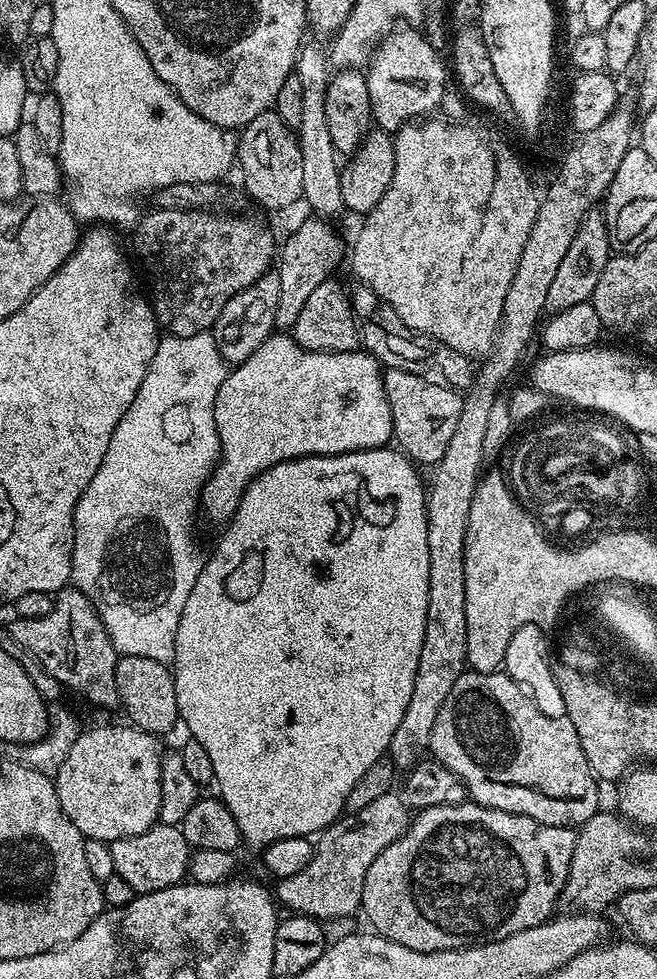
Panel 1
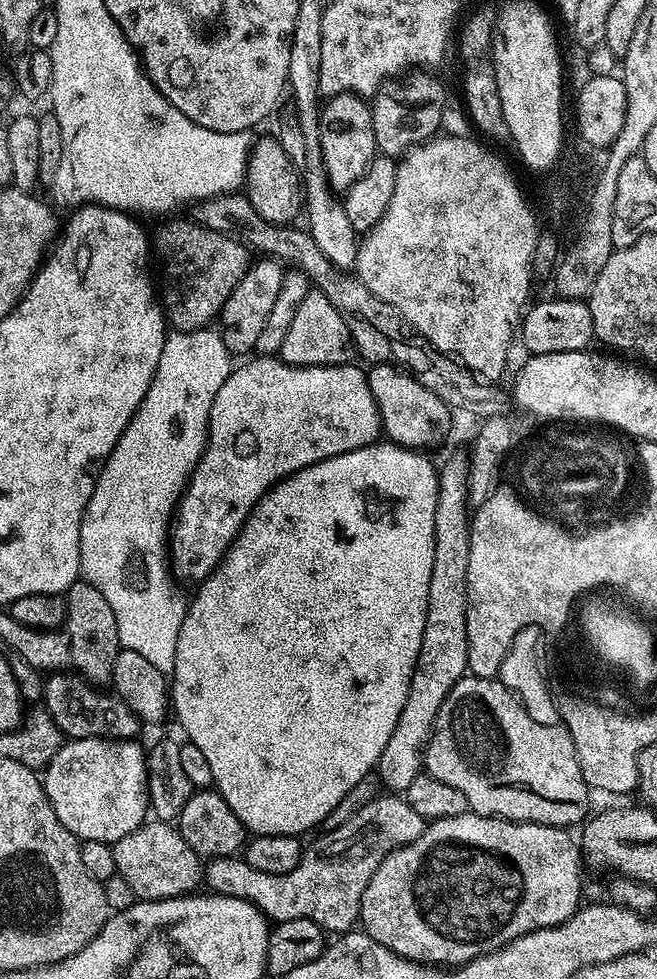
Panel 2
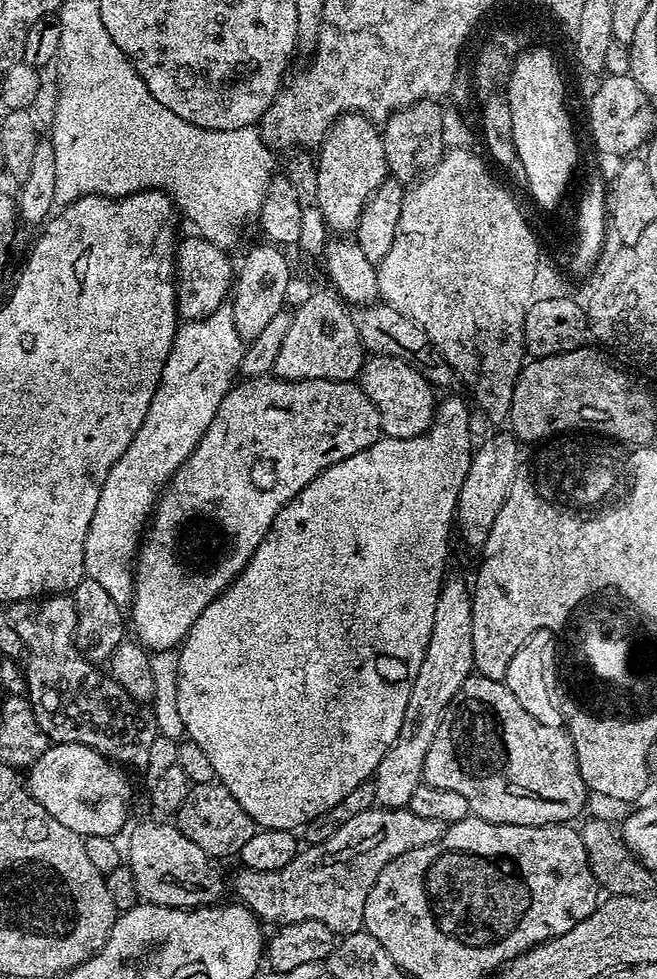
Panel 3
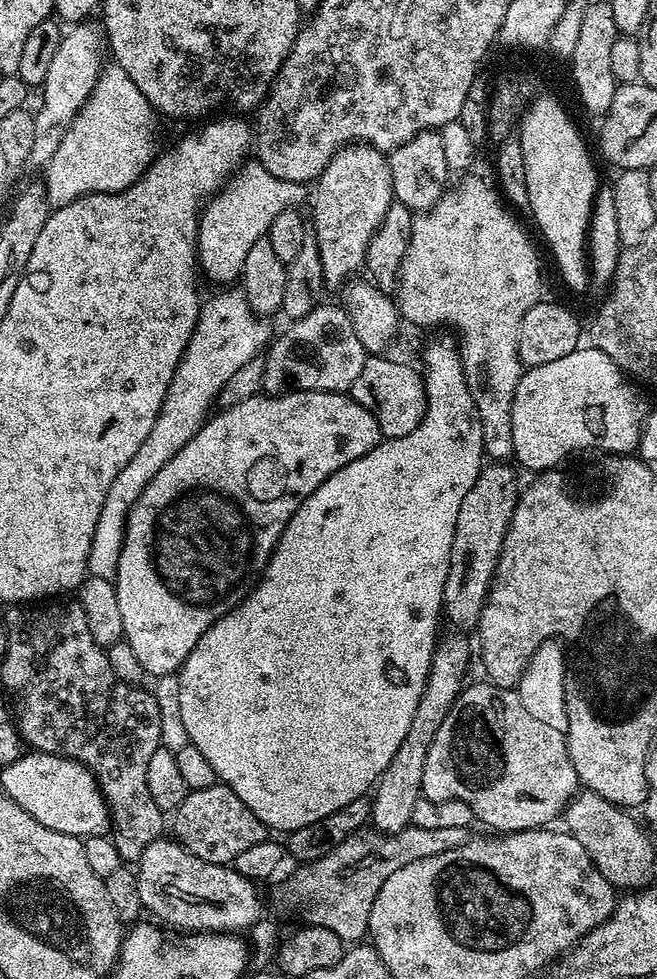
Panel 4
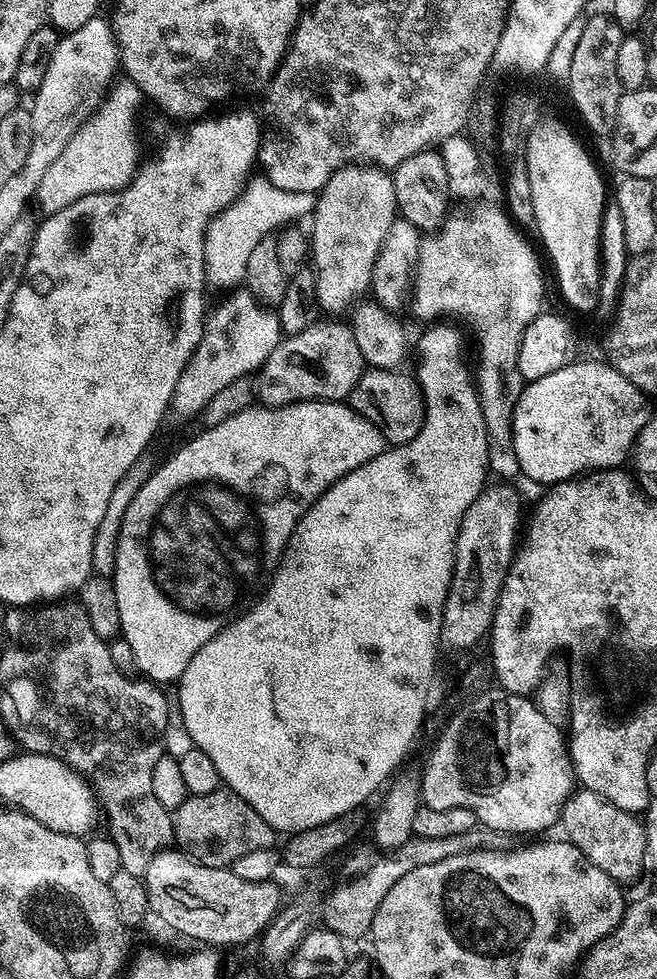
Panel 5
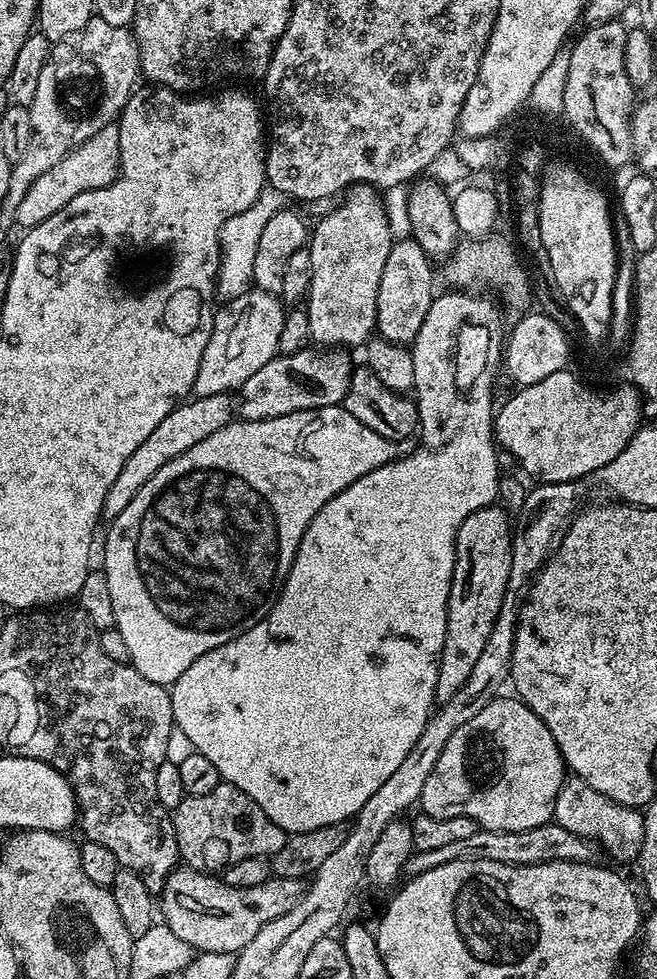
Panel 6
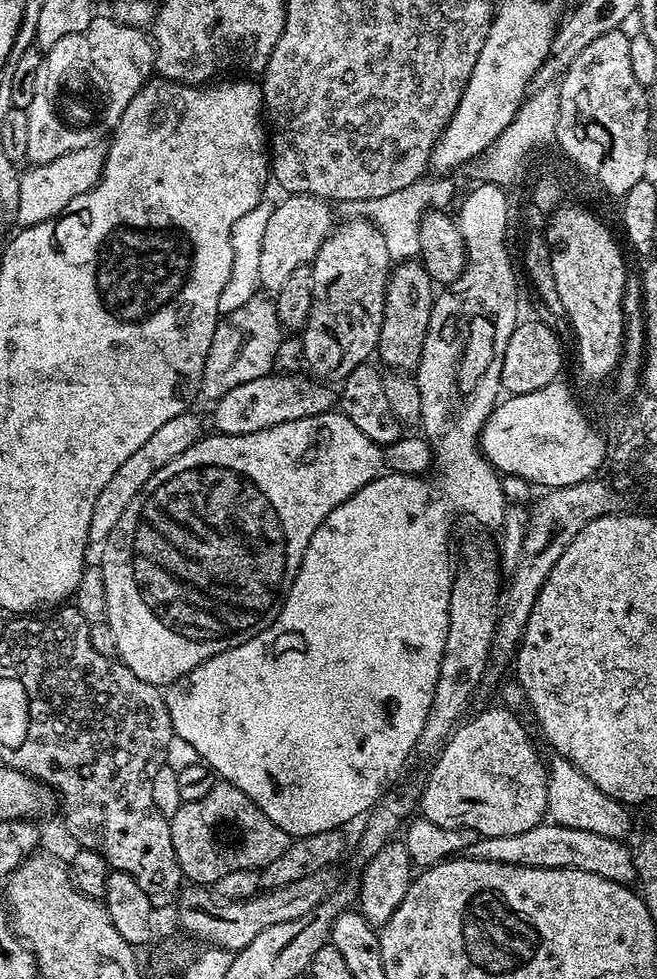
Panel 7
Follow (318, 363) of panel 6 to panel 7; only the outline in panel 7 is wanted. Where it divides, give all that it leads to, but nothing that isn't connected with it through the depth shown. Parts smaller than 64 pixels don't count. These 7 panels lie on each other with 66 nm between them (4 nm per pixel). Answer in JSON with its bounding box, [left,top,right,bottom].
[211,374,338,436]

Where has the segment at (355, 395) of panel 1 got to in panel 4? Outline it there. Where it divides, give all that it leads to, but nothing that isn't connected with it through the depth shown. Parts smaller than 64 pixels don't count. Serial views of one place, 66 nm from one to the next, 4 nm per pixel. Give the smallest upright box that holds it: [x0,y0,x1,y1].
[114,392,382,678]

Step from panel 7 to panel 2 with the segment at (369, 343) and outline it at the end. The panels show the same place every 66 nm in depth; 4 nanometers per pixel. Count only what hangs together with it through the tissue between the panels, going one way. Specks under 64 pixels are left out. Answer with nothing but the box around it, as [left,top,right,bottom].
[320,92,378,193]

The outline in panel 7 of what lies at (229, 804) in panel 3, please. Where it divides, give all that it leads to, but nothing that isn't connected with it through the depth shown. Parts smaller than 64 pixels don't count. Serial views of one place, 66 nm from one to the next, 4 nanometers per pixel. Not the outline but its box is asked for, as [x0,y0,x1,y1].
[170,782,290,886]

